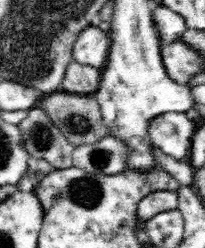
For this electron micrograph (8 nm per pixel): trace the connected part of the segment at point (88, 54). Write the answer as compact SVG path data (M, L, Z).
M94 25L86 28L75 41L74 61L82 65L102 69L112 47L109 32L101 31Z

